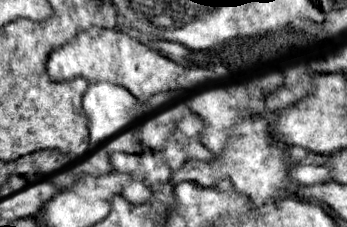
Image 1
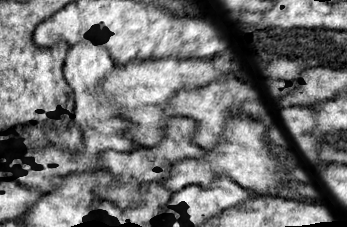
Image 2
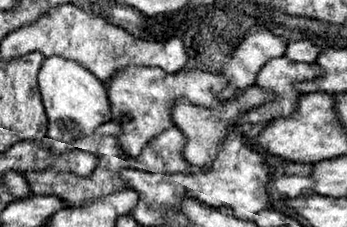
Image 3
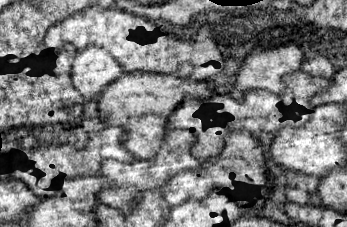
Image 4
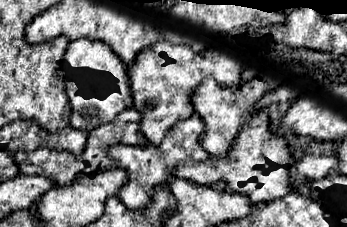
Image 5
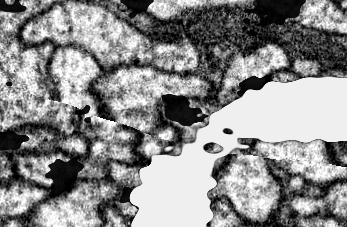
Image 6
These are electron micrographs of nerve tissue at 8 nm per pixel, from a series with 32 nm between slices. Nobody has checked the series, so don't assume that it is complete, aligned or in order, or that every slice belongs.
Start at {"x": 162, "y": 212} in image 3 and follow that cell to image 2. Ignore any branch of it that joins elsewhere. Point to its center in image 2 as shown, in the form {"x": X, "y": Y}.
{"x": 135, "y": 171}

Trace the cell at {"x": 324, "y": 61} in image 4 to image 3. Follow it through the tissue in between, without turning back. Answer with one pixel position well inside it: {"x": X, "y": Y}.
{"x": 303, "y": 51}

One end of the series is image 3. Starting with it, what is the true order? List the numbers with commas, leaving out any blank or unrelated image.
3, 5, 1, 6, 2, 4

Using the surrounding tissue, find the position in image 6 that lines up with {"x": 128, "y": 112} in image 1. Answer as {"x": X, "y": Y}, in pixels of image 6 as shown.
{"x": 96, "y": 87}

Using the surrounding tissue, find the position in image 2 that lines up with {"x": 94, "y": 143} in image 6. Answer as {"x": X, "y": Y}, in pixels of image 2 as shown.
{"x": 91, "y": 136}

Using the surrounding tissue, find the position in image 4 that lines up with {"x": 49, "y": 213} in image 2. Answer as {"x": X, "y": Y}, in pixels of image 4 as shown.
{"x": 55, "y": 216}

